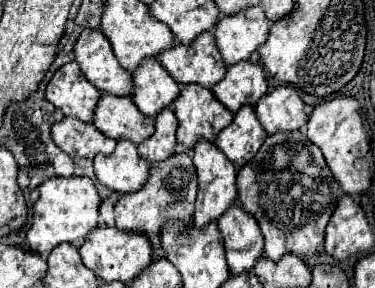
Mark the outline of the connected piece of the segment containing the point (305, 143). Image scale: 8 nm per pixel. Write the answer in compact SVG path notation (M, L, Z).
M301 131L275 133L265 139L253 161L239 169L239 201L261 227L265 237L265 255L279 261L285 253L301 259L313 257L325 239L325 227L343 195L325 157Z

